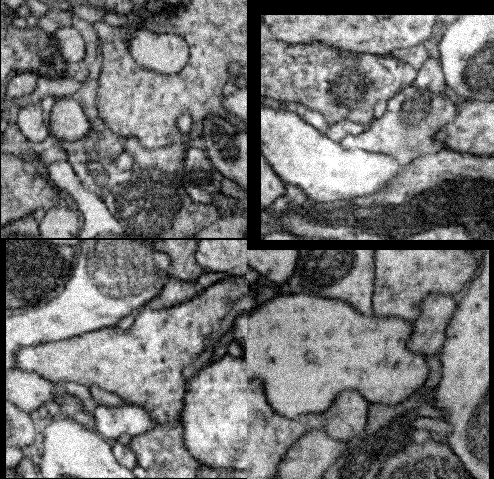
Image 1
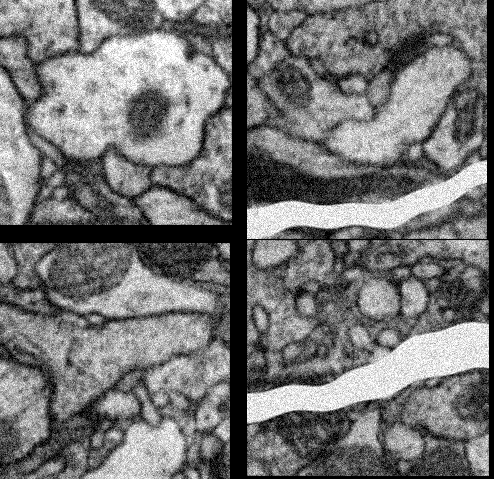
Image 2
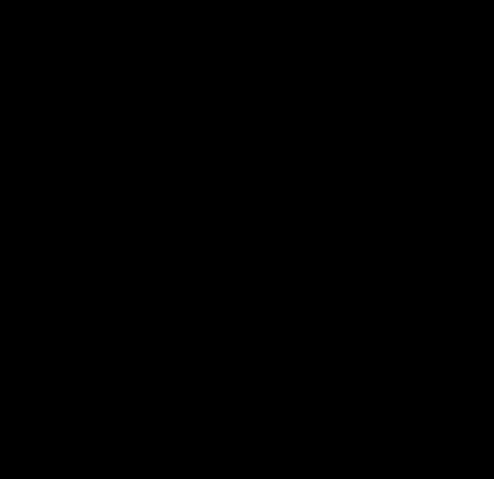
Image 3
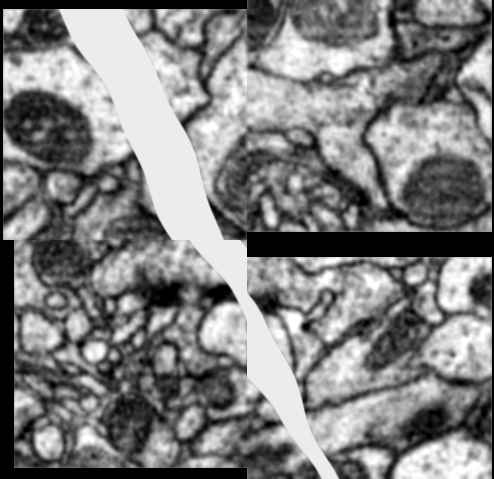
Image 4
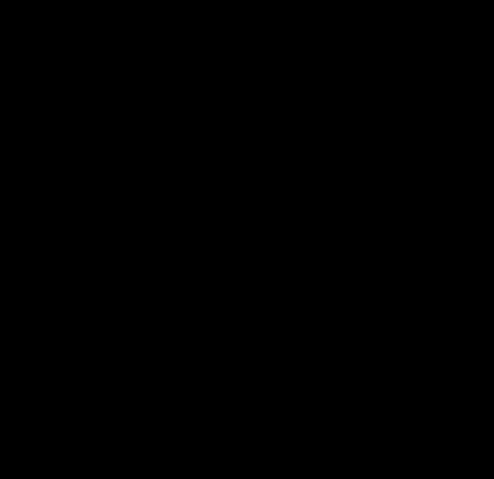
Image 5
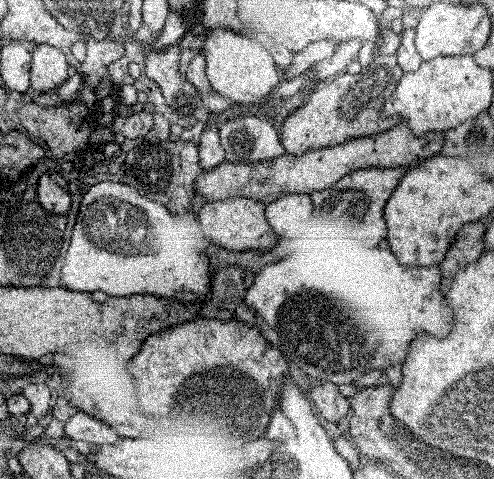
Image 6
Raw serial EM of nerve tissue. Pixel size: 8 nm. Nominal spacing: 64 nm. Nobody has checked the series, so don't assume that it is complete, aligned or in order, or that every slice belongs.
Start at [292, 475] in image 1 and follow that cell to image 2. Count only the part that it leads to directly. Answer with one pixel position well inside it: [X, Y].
[167, 210]

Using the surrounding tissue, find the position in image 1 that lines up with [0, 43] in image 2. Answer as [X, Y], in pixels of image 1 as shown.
[453, 297]

